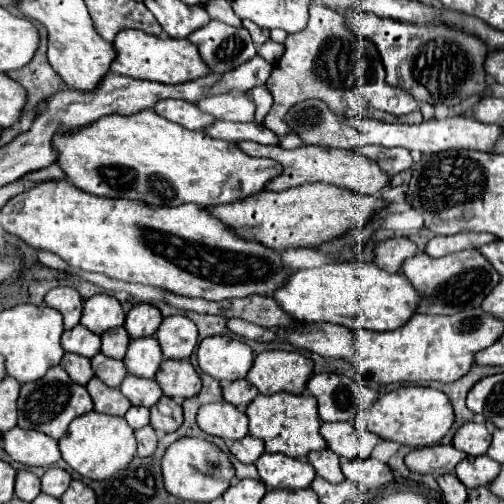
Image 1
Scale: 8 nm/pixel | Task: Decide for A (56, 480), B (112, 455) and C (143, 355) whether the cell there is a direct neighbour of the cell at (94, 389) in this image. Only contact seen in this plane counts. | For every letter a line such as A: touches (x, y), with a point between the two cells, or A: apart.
A: apart
B: touches (108, 414)
C: apart

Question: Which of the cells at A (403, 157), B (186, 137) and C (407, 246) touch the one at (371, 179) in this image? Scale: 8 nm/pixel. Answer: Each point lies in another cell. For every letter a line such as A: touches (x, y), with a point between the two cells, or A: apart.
A: touches (374, 161)
B: touches (263, 157)
C: apart

